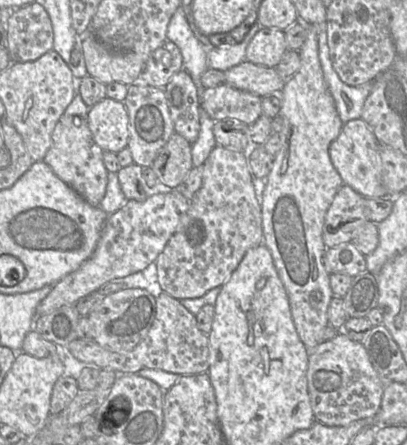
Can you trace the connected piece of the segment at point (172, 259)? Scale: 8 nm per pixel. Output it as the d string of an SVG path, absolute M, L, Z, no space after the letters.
M216 145L202 167L201 188L191 198L188 211L155 261L160 290L178 300L199 298L211 289L221 287L246 252L263 243L260 183L251 175L244 152Z

